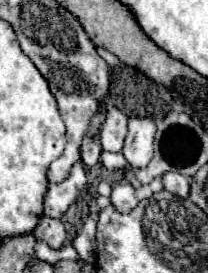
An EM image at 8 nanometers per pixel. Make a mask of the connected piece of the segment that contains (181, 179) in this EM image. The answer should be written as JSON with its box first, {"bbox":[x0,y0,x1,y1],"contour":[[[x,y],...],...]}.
{"bbox":[162,173,190,197],"contour":[[[164,173],[162,185],[166,191],[170,191],[178,197],[188,197],[188,193],[190,193],[190,181],[180,173]]]}

